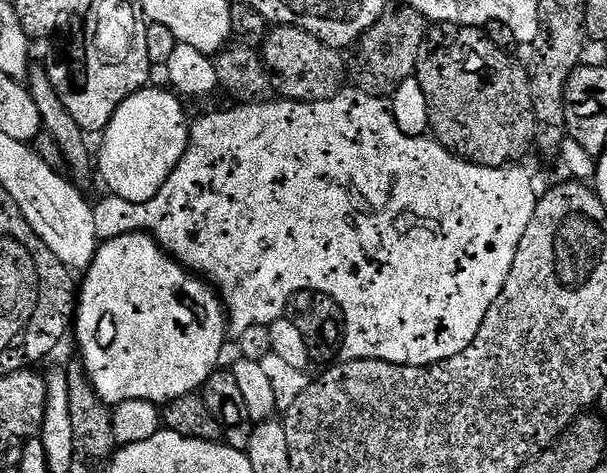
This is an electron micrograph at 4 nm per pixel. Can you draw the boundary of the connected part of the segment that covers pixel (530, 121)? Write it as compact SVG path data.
M437 23L428 30L415 74L427 95L432 136L448 153L472 165L504 169L524 162L537 139L529 70L509 57L484 28Z

